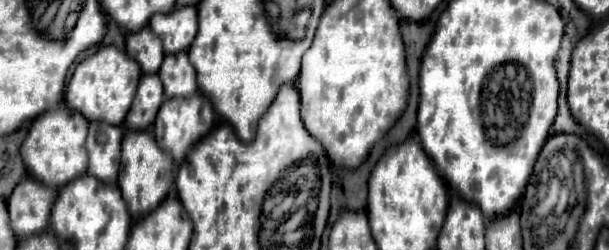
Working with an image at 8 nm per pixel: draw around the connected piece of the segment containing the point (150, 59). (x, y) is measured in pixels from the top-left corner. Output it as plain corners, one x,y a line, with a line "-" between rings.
144,26
144,30
140,30
140,34
126,36
126,52
140,64
144,74
158,72
158,68
164,60
164,50
160,46
160,38
156,38
148,30
148,26

